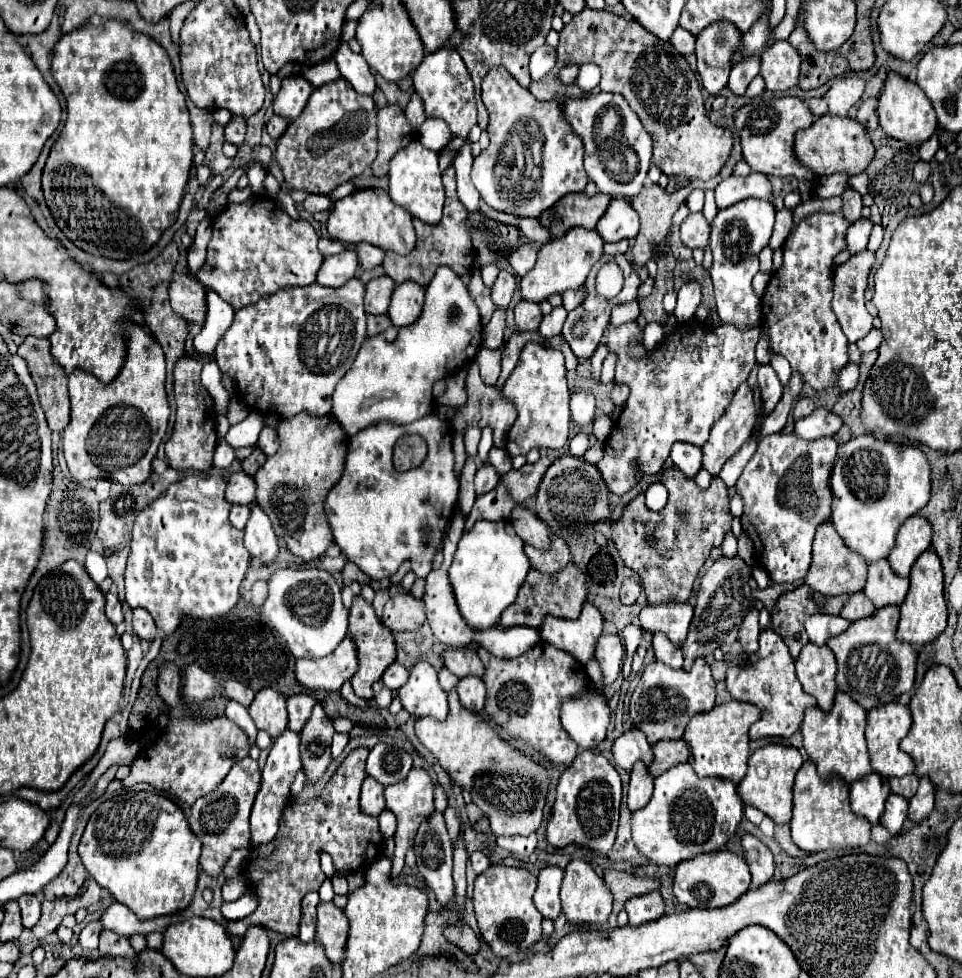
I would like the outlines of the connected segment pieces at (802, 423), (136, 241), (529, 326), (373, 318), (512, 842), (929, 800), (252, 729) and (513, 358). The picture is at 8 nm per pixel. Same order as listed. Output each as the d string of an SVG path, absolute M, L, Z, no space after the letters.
M818 407L814 409L812 415L794 421L794 435L798 439L814 441L826 435L834 435L840 427L842 427L842 419L838 415L834 415L824 407Z
M110 19L98 27L86 23L78 29L74 29L72 33L66 33L64 37L60 37L60 41L54 45L54 51L52 51L52 67L50 69L66 97L66 107L68 107L66 125L64 125L62 133L58 135L56 143L52 145L48 161L42 171L42 191L44 191L46 203L50 207L50 213L56 221L56 225L62 229L62 233L82 251L86 251L90 255L110 257L110 259L132 259L132 257L148 251L160 239L162 231L174 223L182 195L184 195L184 187L188 183L188 173L192 167L190 115L188 115L186 99L178 89L178 81L174 75L172 63L168 59L168 53L156 41L148 39L144 33L134 31L130 25L126 25L122 21Z
M520 299L514 307L514 319L516 319L518 331L538 331L538 325L542 321L542 313L540 313L538 303Z
M368 315L368 335L378 335L386 327L390 327L390 317L388 315Z
M510 835L510 837L498 837L496 839L498 847L510 851L510 855L518 857L518 859L528 859L534 849L536 849L536 835L528 835L528 837L522 837L522 835Z
M922 777L916 795L910 799L908 819L912 819L914 823L922 823L934 809L934 793L936 793L936 789L934 789L934 785L930 785L928 777Z
M230 701L230 703L226 705L224 715L226 715L230 721L234 721L234 723L248 735L248 739L250 739L250 757L252 757L252 759L258 759L258 755L260 755L260 749L258 749L258 745L256 745L256 733L258 733L258 729L256 729L254 721L250 719L246 707L242 707L240 703Z
M515 332L512 337L508 337L508 341L504 343L504 347L500 349L502 353L502 373L498 377L498 383L494 385L496 389L502 389L504 381L508 379L508 375L512 373L512 369L516 367L516 361L518 361L518 355L520 355L520 349L534 341L534 333L532 332Z

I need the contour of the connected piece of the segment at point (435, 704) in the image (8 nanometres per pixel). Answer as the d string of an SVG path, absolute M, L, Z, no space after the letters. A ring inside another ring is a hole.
M428 661L412 667L408 681L396 691L396 697L412 717L434 717L444 721L448 715L446 693L438 685L436 669Z

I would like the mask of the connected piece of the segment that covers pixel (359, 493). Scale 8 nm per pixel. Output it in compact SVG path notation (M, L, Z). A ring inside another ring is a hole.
M428 413L408 425L380 423L354 435L348 447L344 475L328 491L324 511L334 543L368 577L390 577L406 559L418 577L426 577L432 571L434 551L442 547L446 525L454 515L456 497L458 481L454 477L452 427L440 421L436 413ZM402 435L420 435L428 443L428 457L418 469L398 473L392 467L392 453ZM426 531L430 531L428 541L424 541Z

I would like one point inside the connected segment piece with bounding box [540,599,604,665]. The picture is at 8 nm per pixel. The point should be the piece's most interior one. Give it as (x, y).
(578, 637)

